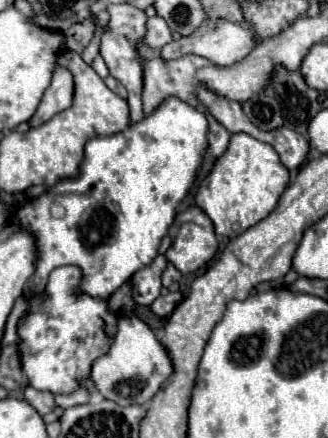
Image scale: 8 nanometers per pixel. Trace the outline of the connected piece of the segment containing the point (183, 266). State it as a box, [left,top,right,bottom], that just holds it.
[165,206,217,274]

